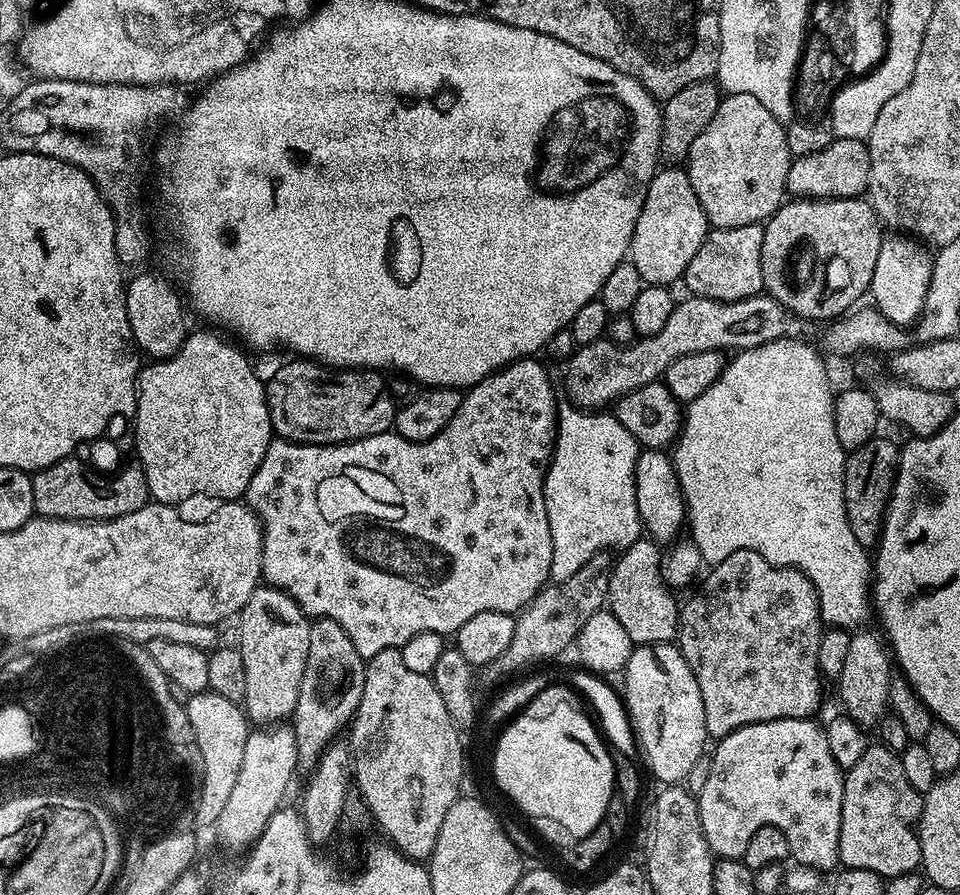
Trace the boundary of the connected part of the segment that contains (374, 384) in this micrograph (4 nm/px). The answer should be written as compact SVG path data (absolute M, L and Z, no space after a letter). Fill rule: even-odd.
M292 358L266 380L273 433L281 440L293 440L295 444L347 444L349 440L393 431L397 407L388 389L388 380L380 376L383 375L371 368L337 370L307 358Z

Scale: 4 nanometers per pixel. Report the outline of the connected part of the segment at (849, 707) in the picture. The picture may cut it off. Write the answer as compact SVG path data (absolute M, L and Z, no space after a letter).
M859 632L851 635L845 663L836 679L836 685L843 706L841 709L845 715L861 728L871 730L875 729L888 714L892 662L882 640L880 642L870 632Z

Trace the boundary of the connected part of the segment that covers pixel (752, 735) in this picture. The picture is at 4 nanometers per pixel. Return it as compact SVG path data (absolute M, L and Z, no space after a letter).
M786 718L785 720L775 720L774 722L758 722L750 726L742 726L734 730L726 737L715 741L714 749L710 752L710 770L709 778L702 787L699 794L699 808L701 814L702 832L705 835L706 842L712 851L713 857L722 860L739 860L746 854L746 846L750 843L750 838L754 838L757 830L762 830L762 826L774 826L786 834L786 842L791 859L797 865L808 865L817 870L824 868L835 869L840 864L840 855L838 854L838 834L840 833L840 823L842 822L842 790L844 789L844 772L834 762L834 754L830 754L830 746L826 746L826 734L821 725L816 725L815 719L799 720L798 718Z

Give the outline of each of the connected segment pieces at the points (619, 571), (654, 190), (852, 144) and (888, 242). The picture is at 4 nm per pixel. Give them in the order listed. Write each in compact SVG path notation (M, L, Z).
M641 538L636 540L628 548L623 549L615 557L612 570L610 572L610 586L608 587L607 607L612 612L619 625L626 630L632 639L633 645L641 644L666 644L675 641L678 636L680 626L680 613L678 611L678 600L674 595L673 589L664 581L661 572L662 548L651 538Z
M664 166L657 171L650 182L646 202L642 202L642 214L634 226L630 259L638 266L645 285L667 286L675 279L683 277L690 258L698 254L698 246L708 237L710 225L694 186L690 186L687 171L680 166Z
M833 139L826 150L818 154L797 156L788 171L788 192L796 198L837 200L838 198L863 197L870 182L870 154L862 140Z
M892 234L885 237L878 261L871 278L870 298L876 310L891 324L903 328L911 327L919 320L924 311L926 294L929 292L930 278L933 274L933 255L917 239L904 234Z

